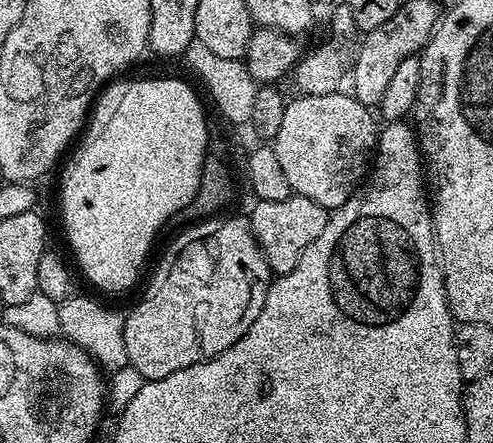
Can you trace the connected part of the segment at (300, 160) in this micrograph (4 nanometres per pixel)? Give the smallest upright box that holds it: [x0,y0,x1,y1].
[274,93,378,209]

